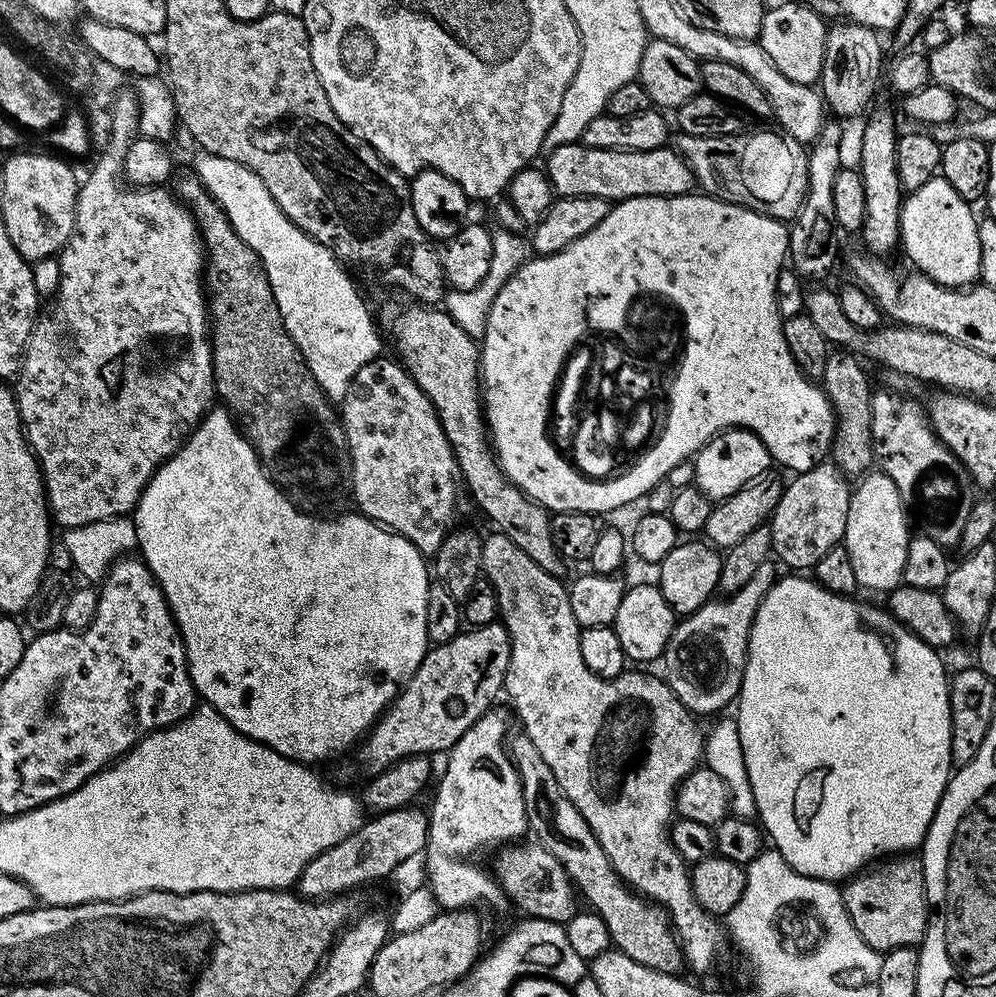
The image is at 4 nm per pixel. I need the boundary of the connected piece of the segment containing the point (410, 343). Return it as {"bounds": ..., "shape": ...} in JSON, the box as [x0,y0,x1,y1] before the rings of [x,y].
{"bounds":[382,300,562,573],"shape":[[[388,300],[382,308],[396,342],[395,355],[414,378],[416,385],[430,398],[452,453],[456,455],[456,466],[463,487],[464,484],[468,487],[477,506],[496,523],[495,527],[510,537],[527,556],[534,558],[542,570],[559,573],[562,552],[552,534],[548,509],[541,508],[526,493],[515,488],[496,463],[484,415],[480,344],[477,337],[466,334],[466,330],[462,330],[462,326],[458,326],[458,322],[454,322],[454,318],[450,318],[443,307],[400,300]]]}

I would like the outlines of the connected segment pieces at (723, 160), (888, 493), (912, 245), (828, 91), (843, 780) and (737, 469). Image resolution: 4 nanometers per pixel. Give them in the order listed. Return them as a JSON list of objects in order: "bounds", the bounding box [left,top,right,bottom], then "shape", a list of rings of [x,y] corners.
[{"bounds":[674,130,808,222],"shape":[[[783,130],[735,136],[677,135],[674,147],[690,166],[701,193],[785,222],[795,221],[807,194],[808,152]]]},{"bounds":[842,471,910,594],"shape":[[[869,471],[860,482],[852,488],[842,547],[850,554],[857,585],[861,589],[888,594],[893,588],[900,587],[904,579],[910,516],[898,494],[898,486],[894,486],[885,472]]]},{"bounds":[900,174,980,289],"shape":[[[937,174],[926,186],[907,193],[900,215],[900,243],[902,252],[913,260],[915,267],[935,284],[944,288],[965,289],[980,280],[980,243],[978,242],[978,216],[972,213],[973,205],[963,200]]]},{"bounds":[818,22,884,117],"shape":[[[851,22],[833,23],[825,31],[824,57],[818,88],[827,111],[833,117],[860,115],[863,117],[869,111],[868,103],[876,96],[876,87],[880,84],[880,78],[882,82],[880,63],[884,60],[884,52],[880,49],[879,39],[881,40],[881,37],[875,28],[867,28]]]},{"bounds":[734,574,954,882],"shape":[[[788,574],[788,575],[792,575],[792,576],[784,576],[784,575],[781,575],[781,576],[780,576],[780,577],[779,577],[779,579],[777,579],[777,582],[776,582],[776,585],[774,585],[774,586],[773,586],[773,588],[771,588],[771,589],[770,589],[770,590],[769,590],[769,592],[768,592],[768,593],[767,593],[767,594],[766,594],[766,598],[765,598],[765,599],[764,599],[764,601],[763,601],[763,602],[762,602],[762,606],[758,606],[758,614],[757,614],[757,615],[756,615],[756,617],[755,617],[755,618],[754,618],[754,622],[753,622],[753,623],[752,623],[752,633],[751,633],[751,634],[750,634],[750,638],[749,638],[749,639],[748,639],[748,661],[747,661],[747,662],[746,662],[746,666],[745,666],[745,667],[744,667],[744,677],[743,677],[743,678],[742,678],[742,686],[741,686],[741,687],[740,687],[740,694],[739,694],[739,697],[738,697],[738,703],[737,703],[737,704],[736,704],[736,705],[735,705],[735,708],[736,708],[736,707],[737,707],[737,708],[736,708],[736,711],[734,711],[734,717],[735,717],[735,720],[736,720],[736,722],[737,722],[737,726],[738,726],[738,738],[740,738],[740,739],[741,739],[741,744],[742,744],[742,754],[743,754],[743,755],[744,755],[744,756],[745,756],[745,762],[746,762],[746,771],[747,771],[747,773],[748,773],[748,775],[749,775],[749,778],[750,778],[750,788],[751,788],[751,789],[752,789],[752,791],[753,791],[753,796],[754,796],[754,802],[755,802],[755,803],[756,803],[756,816],[757,816],[757,817],[758,817],[758,820],[759,820],[759,823],[760,823],[760,824],[761,824],[761,825],[762,825],[762,828],[763,828],[763,831],[764,831],[764,832],[765,832],[765,833],[766,833],[766,836],[767,836],[767,839],[768,839],[768,840],[769,840],[769,841],[770,841],[770,844],[771,844],[771,847],[772,847],[772,848],[773,848],[773,849],[775,849],[775,851],[777,851],[777,852],[780,852],[780,853],[781,853],[781,854],[782,854],[782,858],[786,858],[786,862],[787,862],[787,863],[788,863],[788,865],[789,865],[789,866],[791,866],[791,868],[792,868],[792,869],[793,869],[793,870],[795,870],[795,872],[797,872],[797,873],[798,873],[798,874],[802,874],[802,875],[803,875],[803,876],[809,876],[809,877],[810,877],[810,878],[818,878],[818,879],[819,879],[819,880],[830,880],[830,881],[833,881],[833,882],[844,882],[844,881],[847,881],[847,880],[848,880],[848,879],[849,879],[849,878],[851,878],[851,877],[853,877],[853,876],[855,876],[855,875],[856,875],[856,873],[857,873],[857,872],[859,872],[859,871],[860,871],[860,869],[862,869],[862,868],[867,868],[867,867],[869,867],[869,865],[871,865],[871,864],[872,864],[872,863],[873,863],[873,861],[875,861],[875,860],[876,860],[876,859],[877,859],[877,858],[887,858],[887,857],[889,857],[889,856],[891,856],[891,855],[893,855],[893,854],[908,854],[908,853],[911,853],[911,852],[912,852],[912,851],[913,851],[913,850],[916,850],[916,849],[919,849],[919,848],[920,848],[920,847],[921,847],[921,845],[923,845],[923,842],[924,842],[924,835],[925,835],[925,834],[926,834],[926,833],[927,833],[927,832],[928,832],[928,827],[929,827],[929,826],[930,826],[930,822],[931,822],[931,821],[932,821],[932,819],[933,819],[933,818],[934,818],[934,814],[935,814],[935,813],[936,813],[936,807],[937,807],[937,806],[938,806],[938,802],[939,802],[939,801],[940,801],[940,799],[941,799],[941,798],[942,798],[942,794],[943,794],[943,793],[944,793],[944,789],[945,789],[945,788],[947,788],[947,786],[948,786],[948,782],[949,782],[949,779],[950,779],[950,777],[951,777],[951,775],[952,775],[952,773],[953,773],[953,771],[954,771],[954,765],[953,765],[953,763],[952,763],[952,751],[951,751],[951,750],[950,750],[950,694],[949,694],[949,693],[948,693],[948,682],[949,682],[949,679],[950,679],[950,672],[949,672],[949,669],[947,669],[947,670],[946,670],[946,669],[944,669],[944,664],[943,664],[943,662],[942,662],[942,661],[940,661],[940,656],[941,656],[941,653],[940,653],[940,652],[939,652],[939,651],[937,651],[937,649],[935,649],[935,648],[931,648],[931,646],[930,646],[930,645],[928,645],[928,644],[927,644],[927,643],[926,643],[926,642],[922,642],[922,641],[921,641],[921,640],[920,640],[920,639],[919,639],[919,638],[918,638],[918,637],[917,637],[917,636],[915,636],[915,635],[914,635],[914,633],[912,633],[912,631],[910,631],[910,629],[909,629],[909,628],[907,628],[907,627],[906,627],[906,626],[902,626],[902,625],[901,625],[901,624],[900,624],[900,623],[899,623],[899,622],[898,622],[898,621],[896,621],[896,620],[895,620],[895,618],[893,618],[893,617],[892,617],[892,614],[891,614],[891,611],[888,611],[888,610],[885,610],[885,609],[884,609],[884,608],[883,608],[883,607],[881,607],[881,608],[882,608],[882,609],[880,609],[880,608],[875,608],[875,606],[874,606],[874,605],[872,605],[872,604],[859,604],[859,602],[858,602],[858,601],[856,601],[856,600],[852,600],[852,599],[856,599],[856,598],[849,598],[849,597],[848,597],[848,596],[847,596],[847,595],[844,595],[844,594],[841,594],[841,593],[838,593],[838,592],[829,592],[829,591],[828,591],[828,589],[827,589],[827,588],[825,588],[825,587],[824,587],[824,585],[823,585],[823,584],[821,584],[821,583],[819,583],[819,582],[817,582],[817,581],[816,581],[816,580],[815,580],[815,579],[812,579],[812,578],[809,578],[809,580],[807,580],[807,578],[806,578],[806,577],[804,577],[804,576],[807,576],[807,575],[804,575],[804,574]]]},{"bounds":[692,428,774,502],"shape":[[[730,428],[727,432],[719,432],[712,437],[694,457],[692,474],[695,487],[702,490],[709,500],[719,502],[727,496],[733,496],[738,490],[742,490],[747,484],[760,479],[773,467],[774,461],[768,448],[748,428]]]}]

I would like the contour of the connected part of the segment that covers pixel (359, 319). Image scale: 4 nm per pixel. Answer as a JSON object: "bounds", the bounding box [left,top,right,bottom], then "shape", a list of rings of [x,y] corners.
{"bounds":[194,150,381,401],"shape":[[[200,150],[195,156],[194,171],[198,174],[198,178],[211,196],[219,202],[221,210],[226,214],[226,218],[230,218],[242,242],[246,242],[246,246],[250,246],[250,250],[254,250],[258,258],[262,258],[262,266],[270,278],[270,286],[274,290],[274,302],[278,302],[282,322],[294,338],[298,350],[302,350],[306,366],[311,370],[313,378],[320,383],[321,390],[329,400],[343,401],[348,392],[348,385],[352,383],[358,370],[362,370],[366,362],[381,355],[380,336],[376,333],[376,324],[372,321],[372,316],[368,313],[355,282],[348,277],[349,269],[336,259],[330,249],[310,238],[301,228],[294,226],[290,218],[286,218],[278,202],[270,198],[270,190],[266,190],[258,174],[254,174],[238,162],[230,162],[230,158],[218,158],[218,154]]]}

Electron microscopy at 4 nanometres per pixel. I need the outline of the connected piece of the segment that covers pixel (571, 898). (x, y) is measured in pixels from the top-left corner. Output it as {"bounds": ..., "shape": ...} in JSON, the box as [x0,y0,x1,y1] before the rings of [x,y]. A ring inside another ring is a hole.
{"bounds":[494,842,578,925],"shape":[[[513,842],[501,847],[495,853],[496,868],[494,875],[496,881],[500,883],[505,897],[509,901],[513,900],[518,907],[524,911],[525,917],[534,920],[549,920],[555,924],[567,925],[570,918],[574,918],[578,911],[578,889],[568,876],[564,864],[550,854],[543,844],[531,842]]]}

